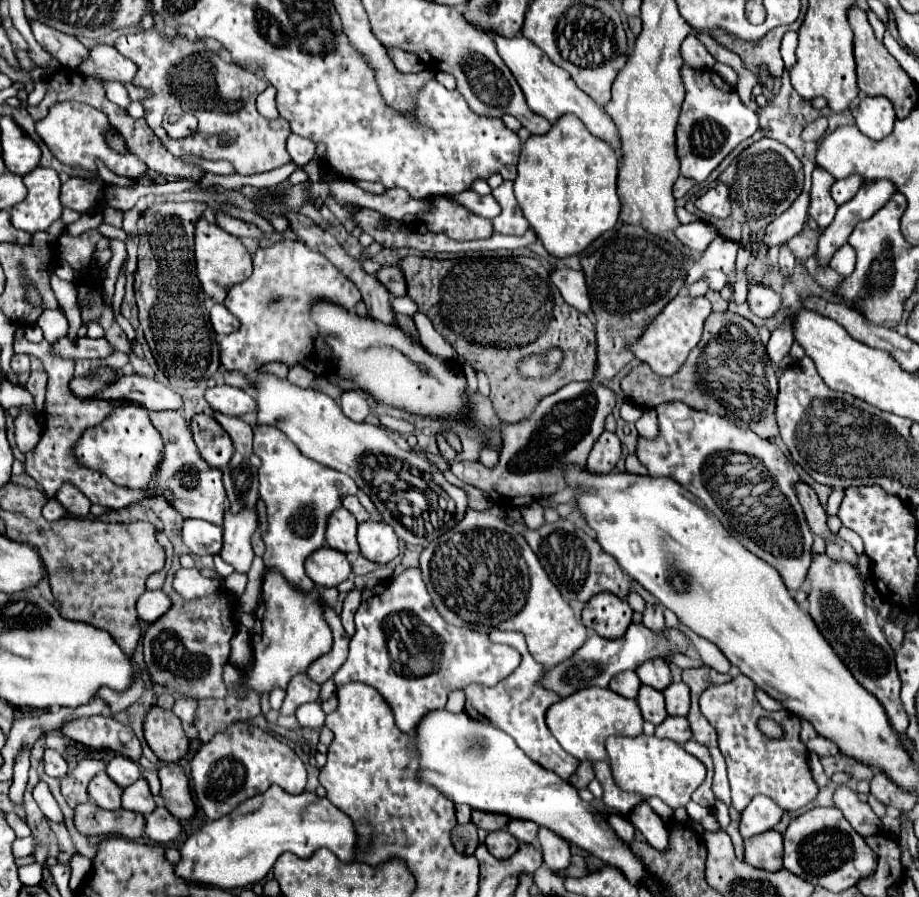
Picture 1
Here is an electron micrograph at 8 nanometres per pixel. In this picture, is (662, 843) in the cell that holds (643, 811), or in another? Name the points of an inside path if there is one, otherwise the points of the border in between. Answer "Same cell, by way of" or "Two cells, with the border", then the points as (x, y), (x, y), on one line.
Same cell, by way of (648, 825)

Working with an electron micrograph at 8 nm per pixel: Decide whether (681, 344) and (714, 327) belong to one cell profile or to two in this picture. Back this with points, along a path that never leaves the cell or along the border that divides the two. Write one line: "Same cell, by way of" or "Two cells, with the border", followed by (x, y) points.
Two cells, with the border (641, 362), (648, 363), (652, 371), (662, 377), (674, 375), (686, 362), (690, 351), (698, 346), (699, 340), (702, 338), (705, 320), (713, 312)

